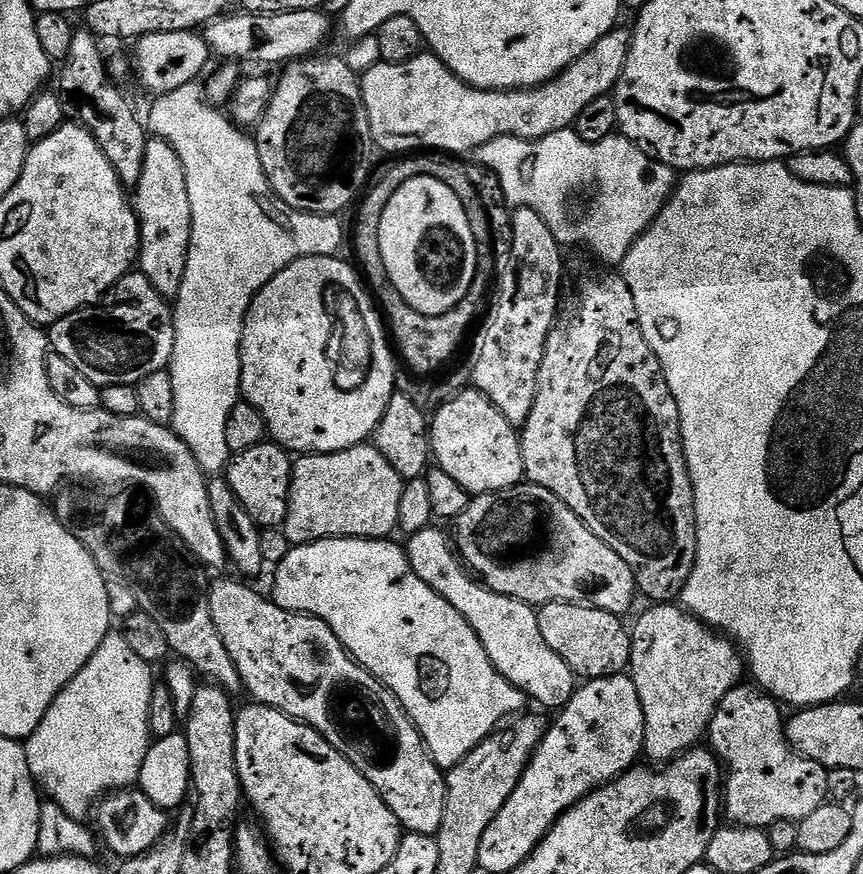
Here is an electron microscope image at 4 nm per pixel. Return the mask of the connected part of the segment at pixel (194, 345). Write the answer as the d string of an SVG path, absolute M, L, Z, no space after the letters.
M193 82L186 86L178 86L178 90L165 96L155 97L151 102L153 103L152 109L149 110L148 116L146 115L147 131L155 139L170 142L170 146L174 146L174 154L178 154L178 158L182 158L182 170L186 170L186 190L190 194L190 214L192 215L190 254L186 258L186 274L182 278L182 286L178 290L178 294L174 297L174 354L170 365L174 384L174 418L170 427L182 442L186 442L186 446L190 446L194 458L200 463L200 468L204 473L220 474L227 469L230 459L230 453L226 446L226 418L230 418L230 410L234 410L234 406L241 403L242 400L240 394L240 343L242 342L244 319L252 308L254 298L262 290L262 286L266 286L266 282L270 282L270 278L274 278L282 270L286 270L286 266L290 266L296 260L311 256L337 255L341 251L339 248L344 244L344 236L346 240L346 228L340 225L342 222L340 216L319 216L309 212L299 212L286 206L286 202L277 198L276 191L272 189L262 170L262 158L258 158L258 146L255 139L249 133L247 136L244 133L247 131L237 127L225 113L224 117L220 113L221 109L206 99L206 88L203 83Z

